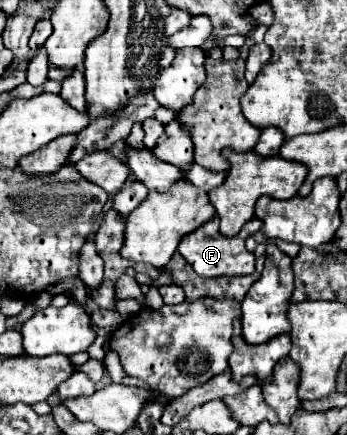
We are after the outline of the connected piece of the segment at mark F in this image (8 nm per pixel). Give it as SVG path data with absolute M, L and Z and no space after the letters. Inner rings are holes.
M213 218L211 222L203 224L199 230L187 234L183 238L183 242L179 244L179 252L181 256L191 264L191 268L199 274L199 276L207 276L207 278L215 278L215 276L243 276L243 274L253 274L255 272L255 256L253 252L249 252L245 248L245 240L255 234L261 228L261 220L253 218L249 220L243 230L235 236L235 238L227 238L219 232L219 220Z

